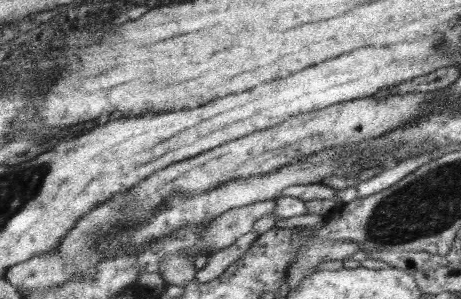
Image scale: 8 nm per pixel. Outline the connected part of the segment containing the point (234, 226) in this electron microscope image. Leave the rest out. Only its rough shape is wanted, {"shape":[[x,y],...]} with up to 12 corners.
{"shape":[[267,199],[220,213],[201,233],[213,251],[251,231],[273,214]]}

